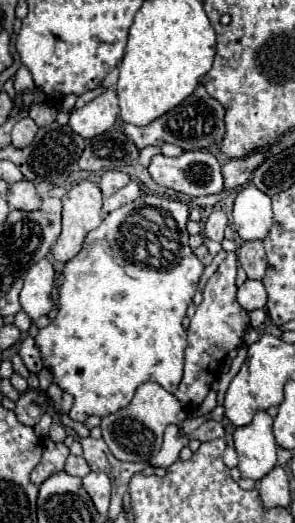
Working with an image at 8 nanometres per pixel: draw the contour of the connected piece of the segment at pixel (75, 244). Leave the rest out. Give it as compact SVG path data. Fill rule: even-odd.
M82 180L62 196L62 204L62 234L50 254L58 262L68 262L82 250L86 234L102 222L102 192L96 184Z

